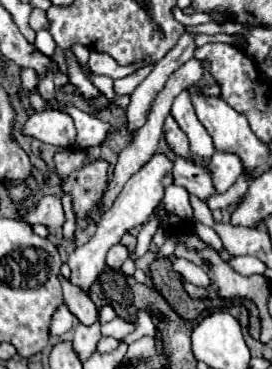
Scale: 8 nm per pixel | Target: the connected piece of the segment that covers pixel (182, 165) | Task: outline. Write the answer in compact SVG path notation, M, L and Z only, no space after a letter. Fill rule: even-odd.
M183 157L175 159L173 179L175 179L175 185L183 185L189 193L197 195L201 201L207 201L215 195L215 185L211 177L201 167L193 165Z

